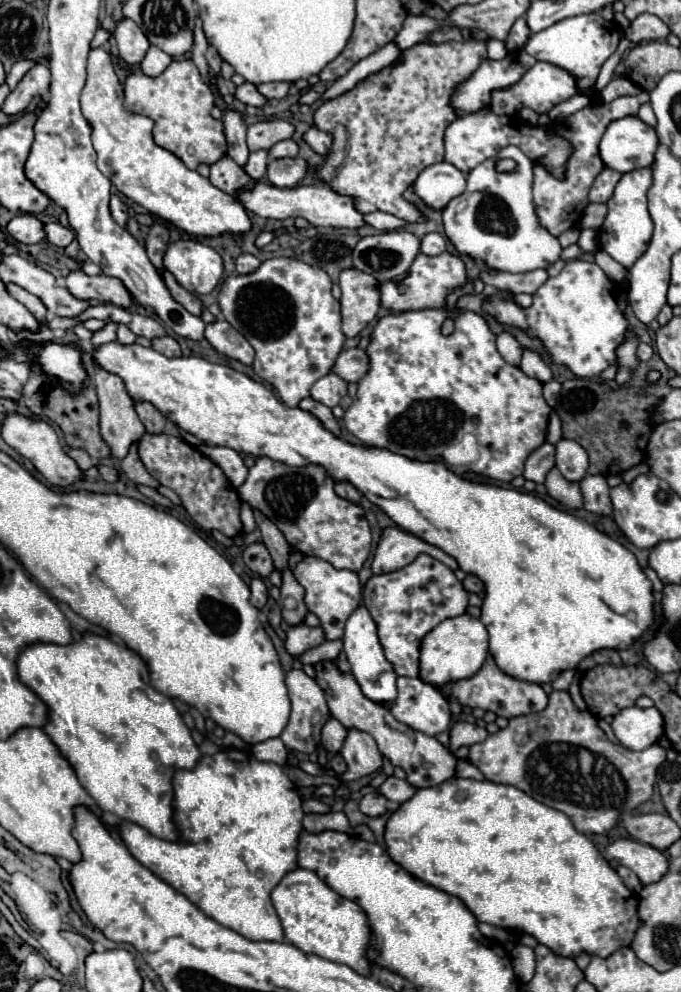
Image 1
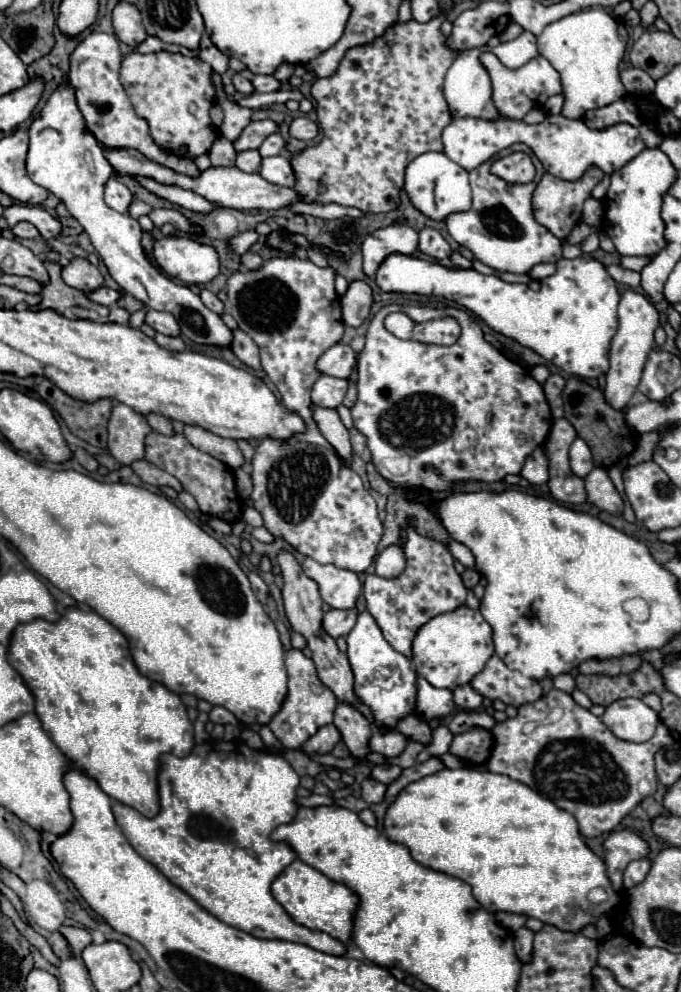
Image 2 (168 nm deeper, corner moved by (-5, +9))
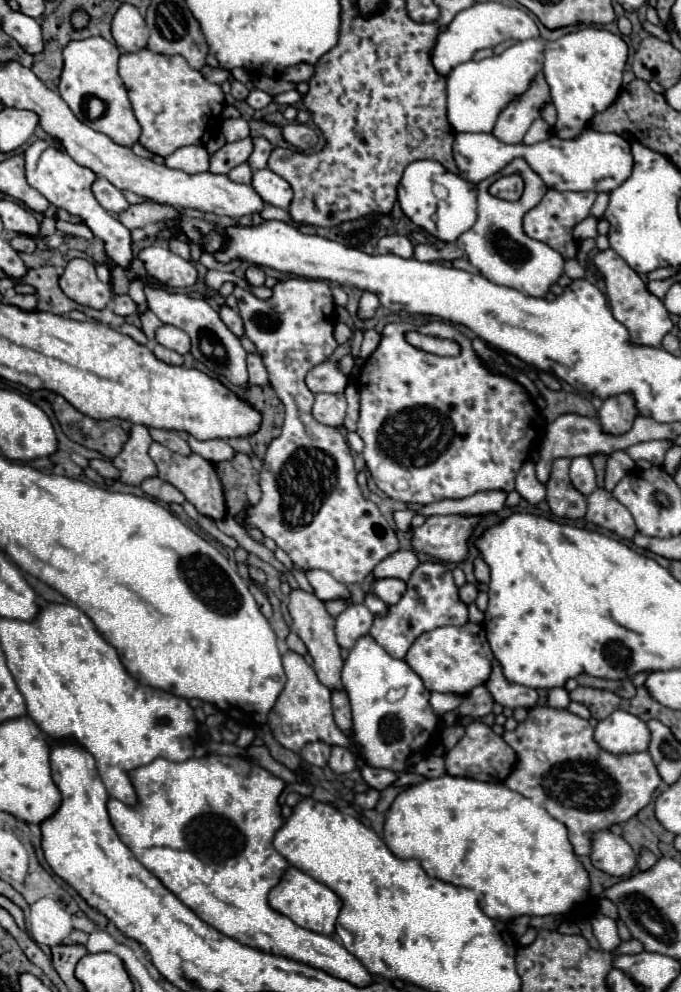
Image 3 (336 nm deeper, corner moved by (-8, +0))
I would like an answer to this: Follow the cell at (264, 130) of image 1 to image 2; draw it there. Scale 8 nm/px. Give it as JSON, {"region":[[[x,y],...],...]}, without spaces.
{"region":[[[257,120],[257,122],[251,122],[243,134],[239,136],[239,140],[235,140],[235,150],[237,152],[243,152],[243,150],[251,150],[251,148],[259,148],[263,144],[263,140],[269,136],[269,134],[275,134],[279,132],[279,124],[273,122],[273,120]]]}

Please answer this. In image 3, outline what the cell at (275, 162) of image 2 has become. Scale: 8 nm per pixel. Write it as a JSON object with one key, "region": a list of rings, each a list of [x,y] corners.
{"region":[[[270,169],[254,171],[252,187],[260,195],[260,199],[264,203],[268,203],[268,205],[274,205],[274,207],[280,207],[280,209],[288,209],[288,205],[292,201],[290,185],[282,177],[274,175]]]}

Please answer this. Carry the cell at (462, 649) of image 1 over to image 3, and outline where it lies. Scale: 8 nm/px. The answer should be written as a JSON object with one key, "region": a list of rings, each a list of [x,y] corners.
{"region":[[[466,623],[462,627],[438,627],[434,631],[422,633],[408,649],[404,661],[414,669],[414,673],[418,673],[428,691],[466,695],[476,685],[488,681],[494,655],[490,651],[484,627]]]}

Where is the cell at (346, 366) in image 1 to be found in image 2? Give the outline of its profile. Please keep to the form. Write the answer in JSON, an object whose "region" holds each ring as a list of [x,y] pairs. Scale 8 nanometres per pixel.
{"region":[[[335,344],[319,358],[317,370],[321,374],[329,374],[329,376],[337,376],[337,378],[349,378],[355,364],[357,364],[355,350],[347,344]]]}

